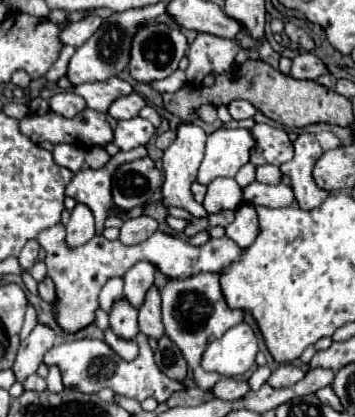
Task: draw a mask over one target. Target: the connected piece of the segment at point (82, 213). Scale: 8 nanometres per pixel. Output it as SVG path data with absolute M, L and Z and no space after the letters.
M77 203L71 211L71 219L65 225L67 229L67 243L69 245L83 245L91 237L95 237L95 219L87 205Z

